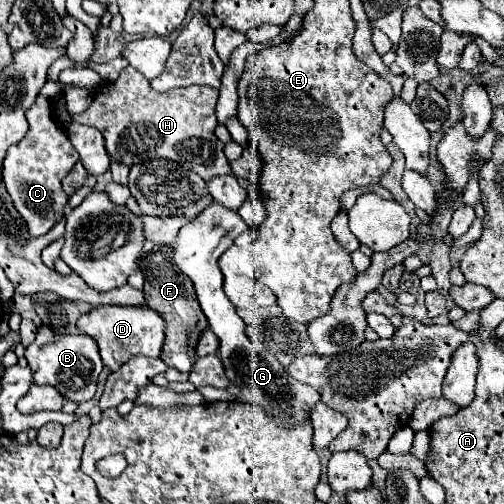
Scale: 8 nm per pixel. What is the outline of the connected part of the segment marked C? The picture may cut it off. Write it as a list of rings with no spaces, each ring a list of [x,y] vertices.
[[[39,95],[35,105],[27,109],[25,117],[29,121],[29,131],[19,143],[9,147],[3,159],[3,183],[13,199],[15,209],[25,219],[29,233],[33,237],[39,237],[45,235],[65,215],[63,209],[67,205],[67,195],[61,189],[61,179],[73,169],[79,155],[67,139],[65,131],[59,129],[53,121],[49,97]]]

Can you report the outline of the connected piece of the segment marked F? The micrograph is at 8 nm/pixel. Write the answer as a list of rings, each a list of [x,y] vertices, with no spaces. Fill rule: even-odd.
[[[155,247],[147,257],[139,259],[139,269],[145,277],[143,293],[145,293],[147,305],[159,311],[163,319],[167,321],[167,331],[165,331],[167,337],[165,337],[165,345],[161,351],[161,359],[169,367],[189,373],[193,367],[192,361],[197,359],[195,355],[197,339],[207,329],[207,317],[203,315],[199,307],[193,283],[181,271],[177,271],[173,255],[175,255],[173,247]]]

